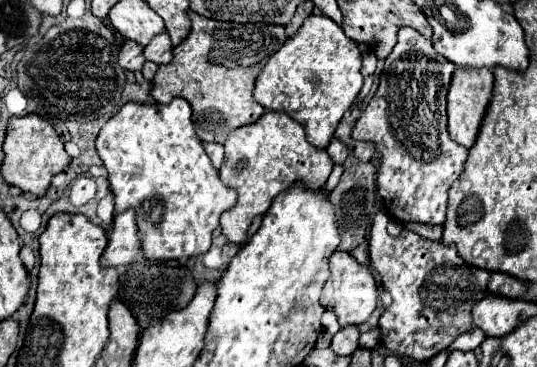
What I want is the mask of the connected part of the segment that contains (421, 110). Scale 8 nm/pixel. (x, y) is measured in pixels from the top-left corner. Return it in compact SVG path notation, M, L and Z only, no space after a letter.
M412 27L400 29L398 43L384 61L378 91L352 127L354 139L376 143L376 151L380 151L382 155L378 175L376 175L378 193L386 201L386 211L390 213L390 217L400 223L418 221L418 223L436 225L436 223L444 223L446 219L448 189L462 173L464 161L468 157L468 149L454 143L446 131L446 93L454 71L456 65L452 65L452 61L444 61L444 57L440 57L440 53L432 49L430 39L422 37Z

